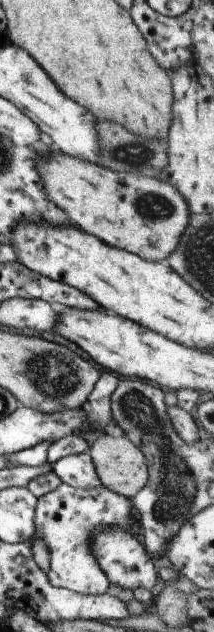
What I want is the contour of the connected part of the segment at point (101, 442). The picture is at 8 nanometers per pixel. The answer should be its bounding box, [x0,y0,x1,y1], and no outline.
[88,434,148,498]

